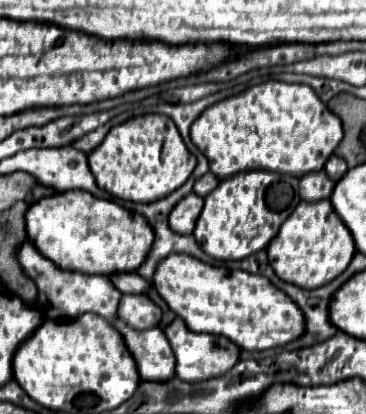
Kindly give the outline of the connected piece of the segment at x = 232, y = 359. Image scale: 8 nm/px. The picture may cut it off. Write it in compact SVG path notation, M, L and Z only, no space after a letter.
M177 317L171 325L165 327L165 335L171 343L171 349L177 357L177 377L187 383L197 383L197 381L207 381L225 375L239 363L241 349L233 343L227 341L227 337L215 337L211 333L195 333L189 331L187 325Z

